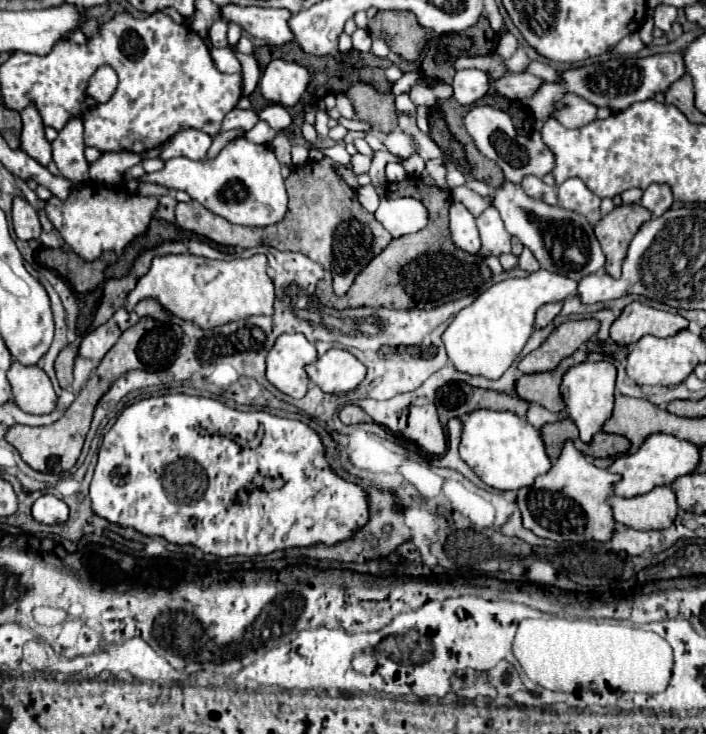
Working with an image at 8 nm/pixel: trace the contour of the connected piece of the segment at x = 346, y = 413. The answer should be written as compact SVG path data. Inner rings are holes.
M345 404L339 412L339 418L343 424L357 424L357 422L371 422L371 418L355 404Z

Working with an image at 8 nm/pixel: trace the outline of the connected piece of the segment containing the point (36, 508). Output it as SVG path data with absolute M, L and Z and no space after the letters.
M43 494L33 504L33 518L43 524L63 524L69 520L69 506L53 494Z

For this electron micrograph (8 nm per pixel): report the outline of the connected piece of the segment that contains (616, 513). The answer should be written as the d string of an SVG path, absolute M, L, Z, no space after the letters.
M657 486L633 498L609 496L609 506L615 522L635 530L663 530L669 528L677 516L677 500L669 486Z

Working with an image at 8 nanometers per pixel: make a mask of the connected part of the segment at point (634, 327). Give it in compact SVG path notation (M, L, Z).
M631 302L613 322L611 338L621 346L629 346L647 334L665 338L677 334L683 328L687 328L687 320L681 314L671 314L641 302Z

